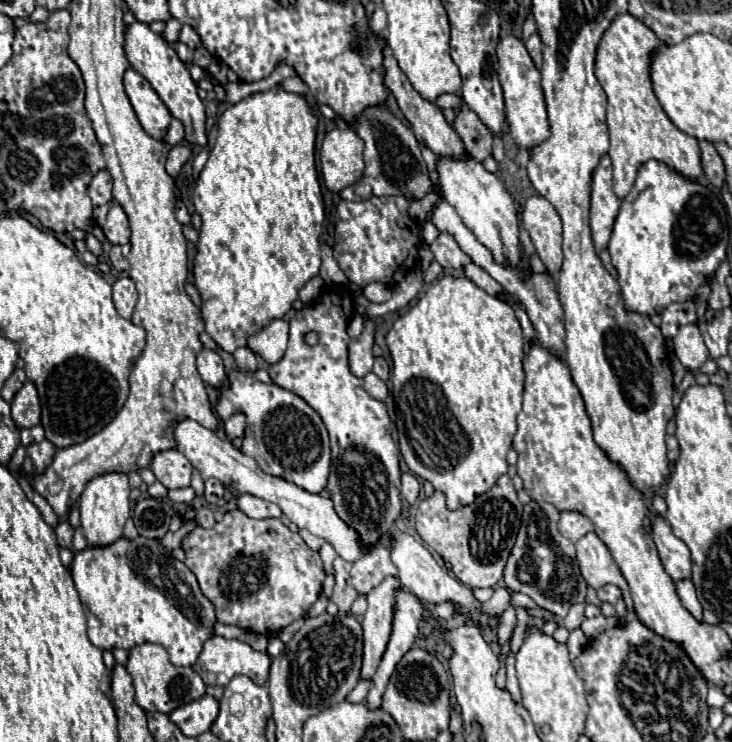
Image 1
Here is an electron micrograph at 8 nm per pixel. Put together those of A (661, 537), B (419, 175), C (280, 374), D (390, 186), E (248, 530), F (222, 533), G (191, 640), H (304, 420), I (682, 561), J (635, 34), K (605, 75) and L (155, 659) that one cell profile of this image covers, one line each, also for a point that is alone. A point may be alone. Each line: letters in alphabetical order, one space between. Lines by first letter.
A I
B D
C
E F
G
H
J K
L

